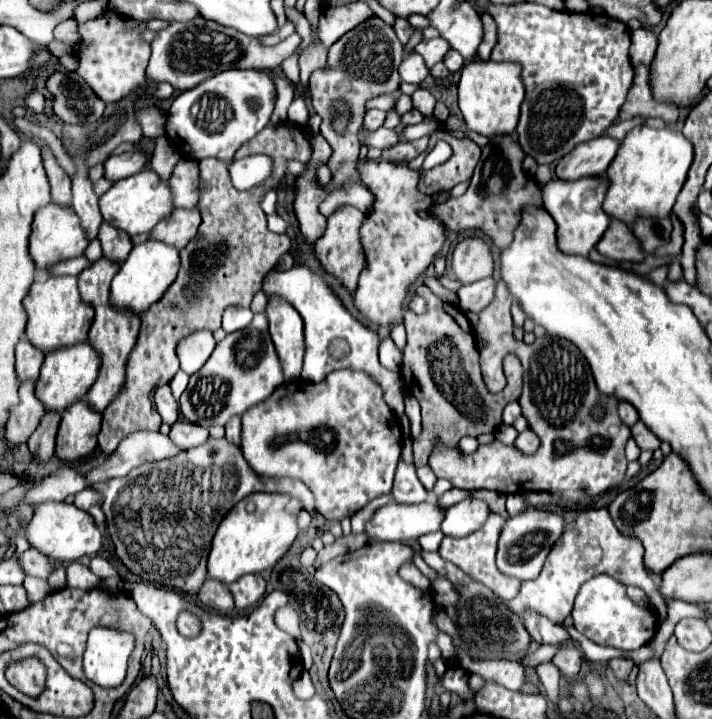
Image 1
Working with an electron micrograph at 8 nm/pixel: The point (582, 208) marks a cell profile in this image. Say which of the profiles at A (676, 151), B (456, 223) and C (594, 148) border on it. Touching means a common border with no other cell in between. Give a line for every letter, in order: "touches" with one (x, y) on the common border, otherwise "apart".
A: touches (604, 197)
B: touches (541, 195)
C: touches (579, 178)

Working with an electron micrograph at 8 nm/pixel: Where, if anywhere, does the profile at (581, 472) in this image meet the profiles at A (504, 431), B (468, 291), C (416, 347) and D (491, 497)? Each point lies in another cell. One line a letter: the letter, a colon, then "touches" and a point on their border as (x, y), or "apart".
A: touches (503, 442)
B: touches (492, 299)
C: touches (440, 442)
D: touches (492, 490)

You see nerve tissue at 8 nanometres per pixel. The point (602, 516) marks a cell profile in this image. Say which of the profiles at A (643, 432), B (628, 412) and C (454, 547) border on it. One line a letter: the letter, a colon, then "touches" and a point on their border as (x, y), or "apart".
A: apart
B: apart
C: touches (517, 593)

